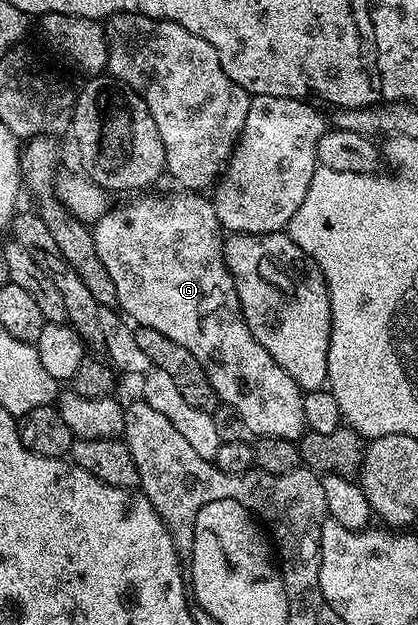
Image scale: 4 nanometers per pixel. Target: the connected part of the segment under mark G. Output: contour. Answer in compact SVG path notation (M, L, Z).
M180 191L177 197L144 196L148 195L137 196L140 197L137 201L132 201L129 205L120 205L117 209L115 207L109 208L94 222L94 228L92 229L92 238L94 239L94 247L98 251L98 259L102 259L103 265L110 275L110 280L114 283L116 305L122 310L123 316L131 319L137 326L162 331L162 335L166 335L166 339L174 339L174 343L182 343L182 347L186 347L186 351L190 351L190 355L194 355L194 359L198 359L198 363L202 363L217 398L237 412L249 434L256 437L277 437L278 439L290 439L299 442L306 432L304 393L298 387L298 383L294 383L294 379L290 379L290 375L286 375L286 371L282 371L282 367L278 367L278 363L274 363L270 351L266 351L266 347L262 347L262 343L258 343L258 339L254 339L254 335L242 315L238 303L238 291L234 287L234 279L230 275L228 264L224 258L225 234L216 218L211 200L207 196L204 198L204 195L196 191Z

